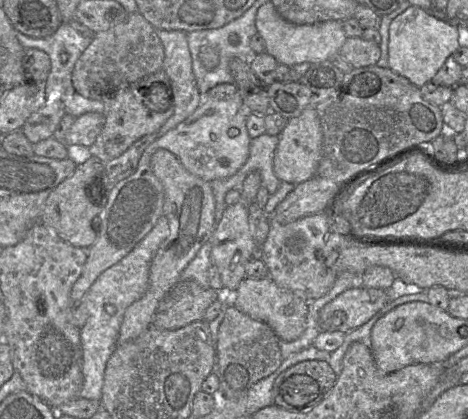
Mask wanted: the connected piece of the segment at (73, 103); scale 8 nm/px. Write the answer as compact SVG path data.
M62 22L54 34L44 38L32 38L17 30L16 37L25 49L37 48L46 52L50 57L51 70L44 82L46 99L60 99L64 105L66 114L74 117L79 117L89 112L104 114L104 102L83 97L75 90L72 84L72 71L74 64L83 51L89 46L92 39L83 36L66 22Z

